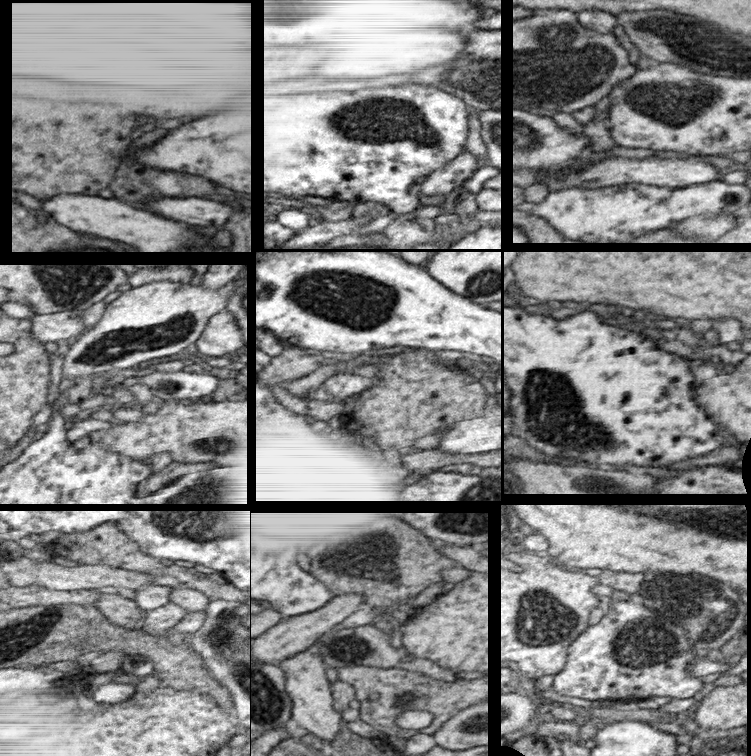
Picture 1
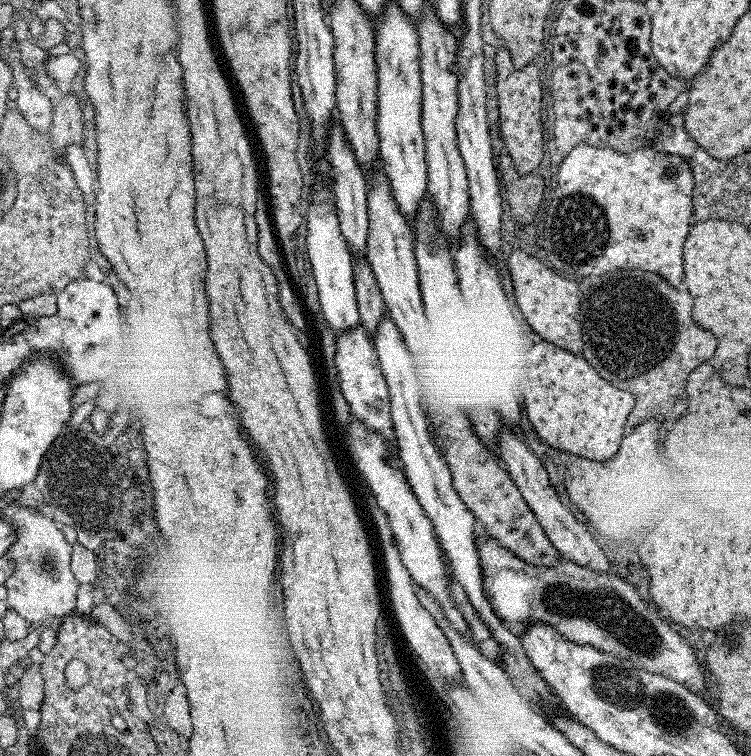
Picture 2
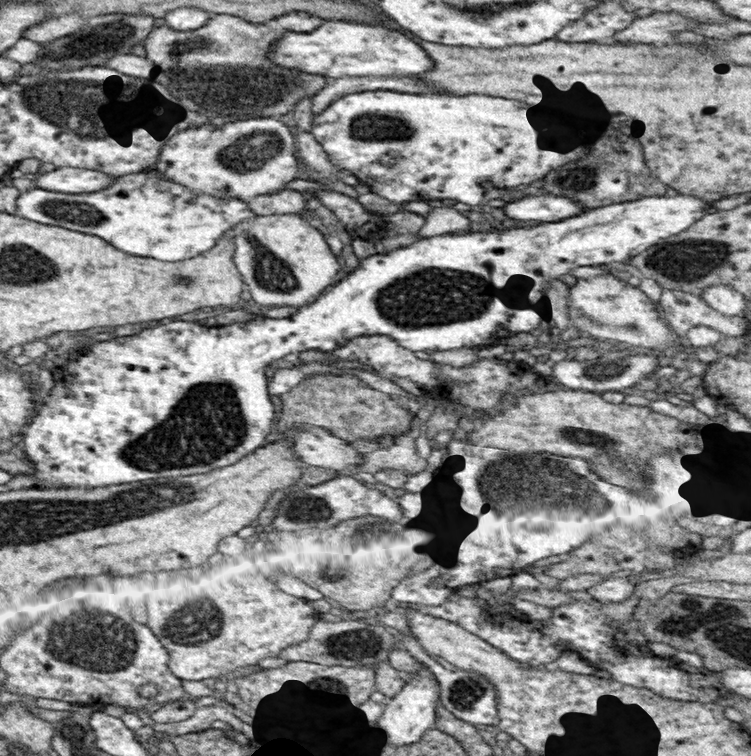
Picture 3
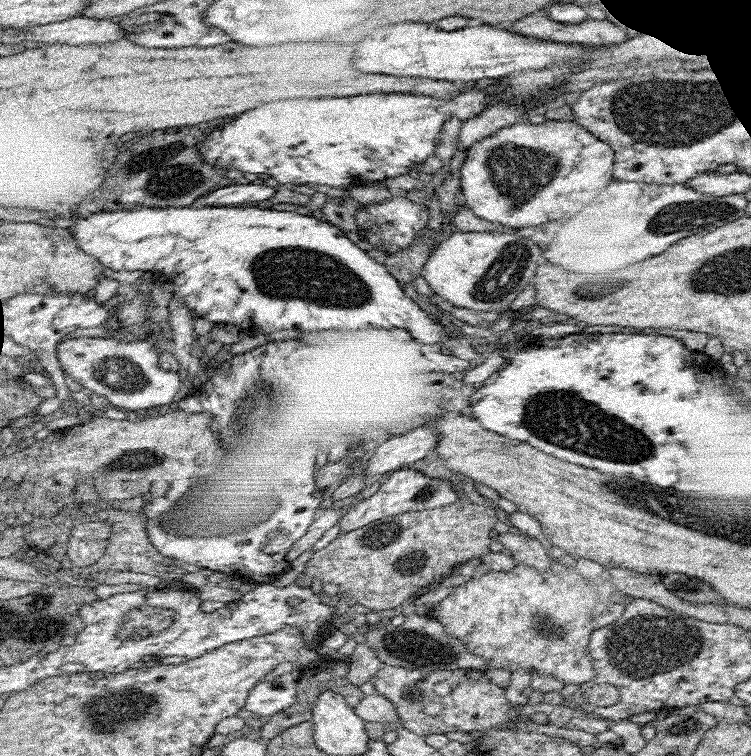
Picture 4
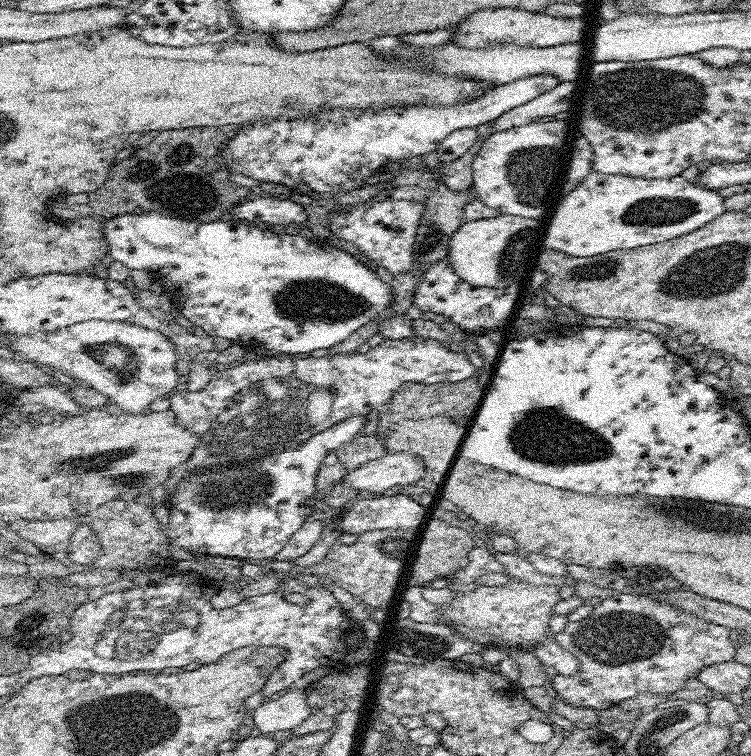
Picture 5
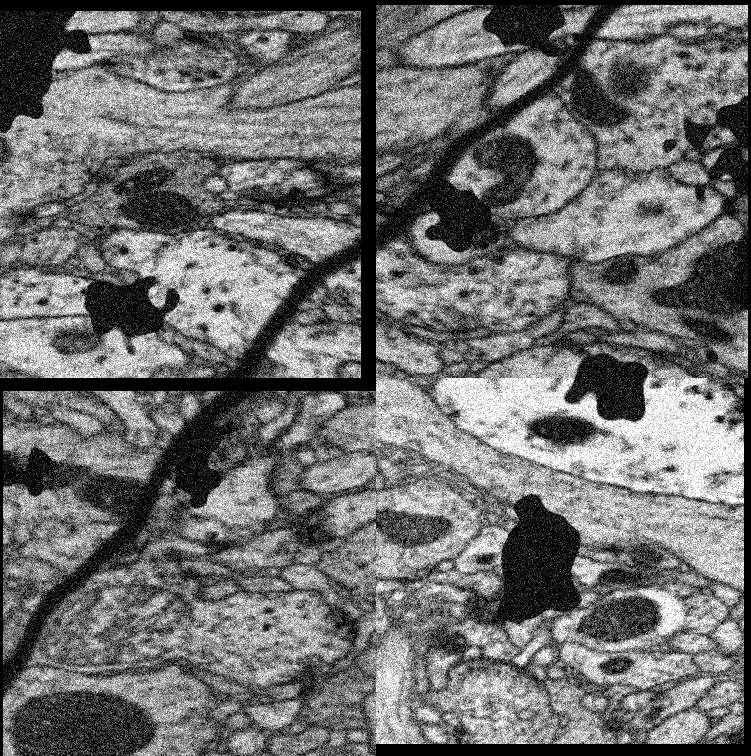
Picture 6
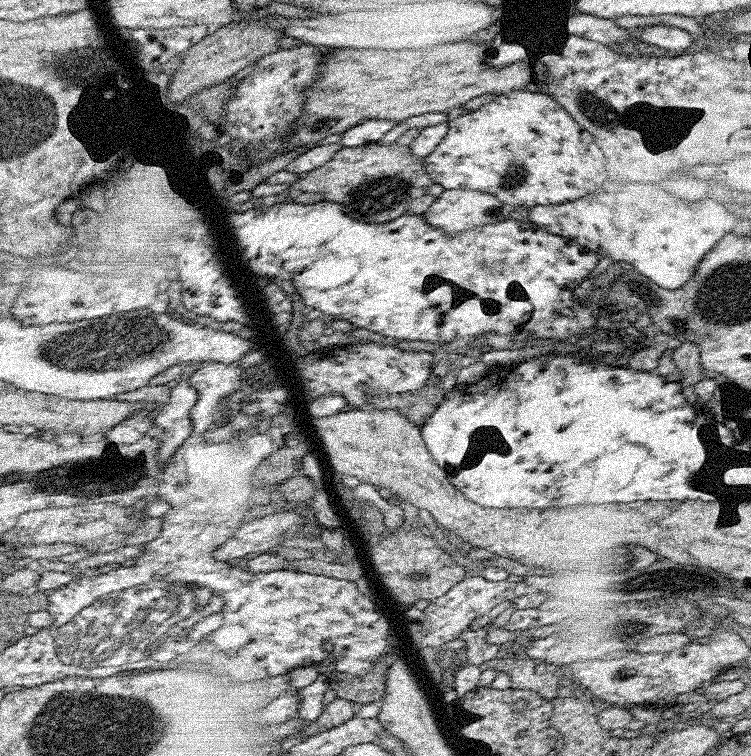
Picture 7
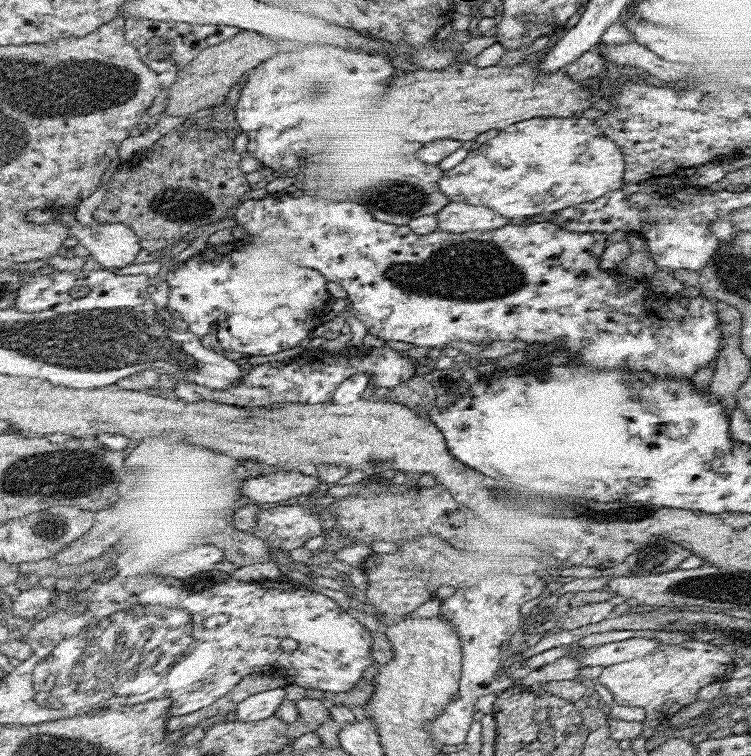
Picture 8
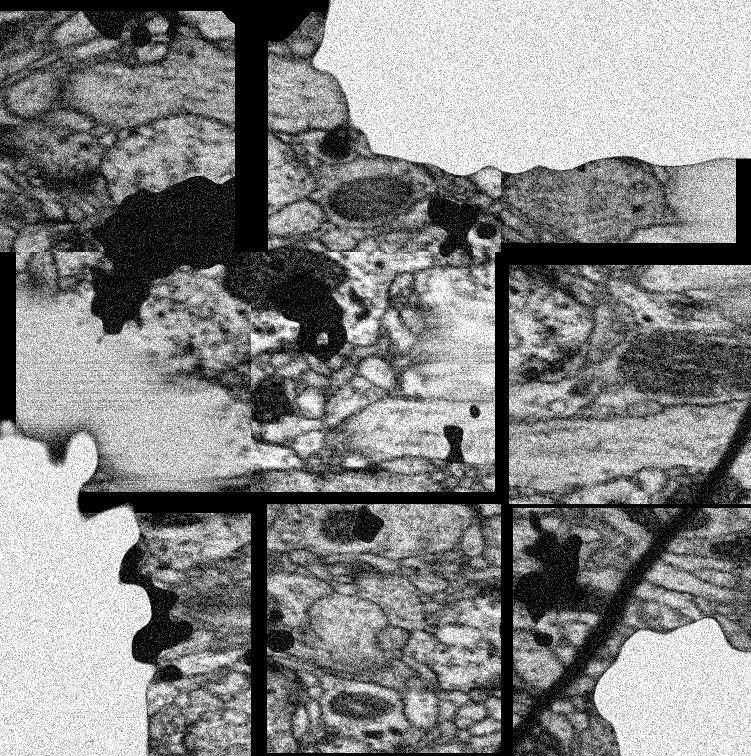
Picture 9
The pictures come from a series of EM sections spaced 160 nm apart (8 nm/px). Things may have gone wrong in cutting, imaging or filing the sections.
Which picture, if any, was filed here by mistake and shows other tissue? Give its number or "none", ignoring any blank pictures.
2

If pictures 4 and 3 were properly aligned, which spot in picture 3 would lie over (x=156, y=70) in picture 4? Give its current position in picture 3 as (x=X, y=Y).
(x=607, y=64)

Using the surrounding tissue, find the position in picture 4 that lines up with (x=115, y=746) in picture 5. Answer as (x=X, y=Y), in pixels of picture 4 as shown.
(x=105, y=738)

